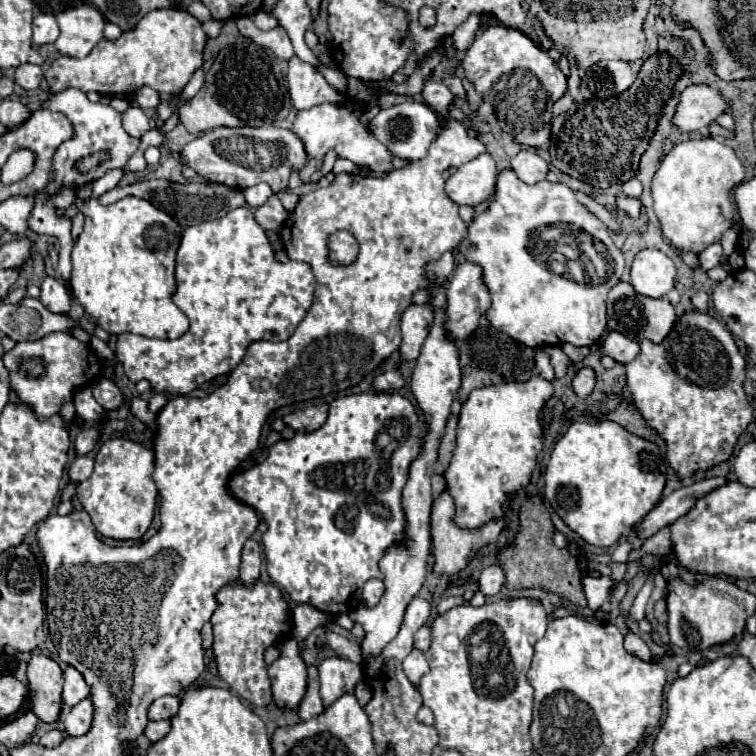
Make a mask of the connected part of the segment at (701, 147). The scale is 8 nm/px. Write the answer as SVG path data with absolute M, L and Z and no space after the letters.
M702 137L702 139L688 139L682 143L676 143L666 157L662 159L654 179L652 179L652 197L654 197L654 211L662 223L662 233L666 239L682 249L682 251L694 251L700 253L706 245L720 241L722 233L730 229L736 203L734 203L734 187L744 181L744 167L740 159L736 157L734 149L726 143L714 139L714 137Z

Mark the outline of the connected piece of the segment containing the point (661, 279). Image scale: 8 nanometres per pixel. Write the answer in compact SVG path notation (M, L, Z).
M642 249L632 263L630 283L646 297L666 297L676 283L674 261L658 249Z

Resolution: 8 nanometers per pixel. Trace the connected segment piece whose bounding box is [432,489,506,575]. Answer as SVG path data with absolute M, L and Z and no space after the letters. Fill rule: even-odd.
M446 489L432 505L432 543L434 543L434 571L442 573L442 575L454 575L458 573L460 569L464 569L470 561L470 557L486 543L492 543L498 539L500 531L506 527L506 517L502 519L494 519L494 521L488 521L476 529L464 529L464 527L458 527L454 523L454 517L456 517L456 505L454 505L454 499L450 495L450 491Z

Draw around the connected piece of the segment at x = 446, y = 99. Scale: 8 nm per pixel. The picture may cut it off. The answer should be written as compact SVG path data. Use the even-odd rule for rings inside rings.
M426 81L422 96L427 104L431 105L433 102L435 106L448 106L453 99L453 94L448 87L442 83L436 83L436 81Z

